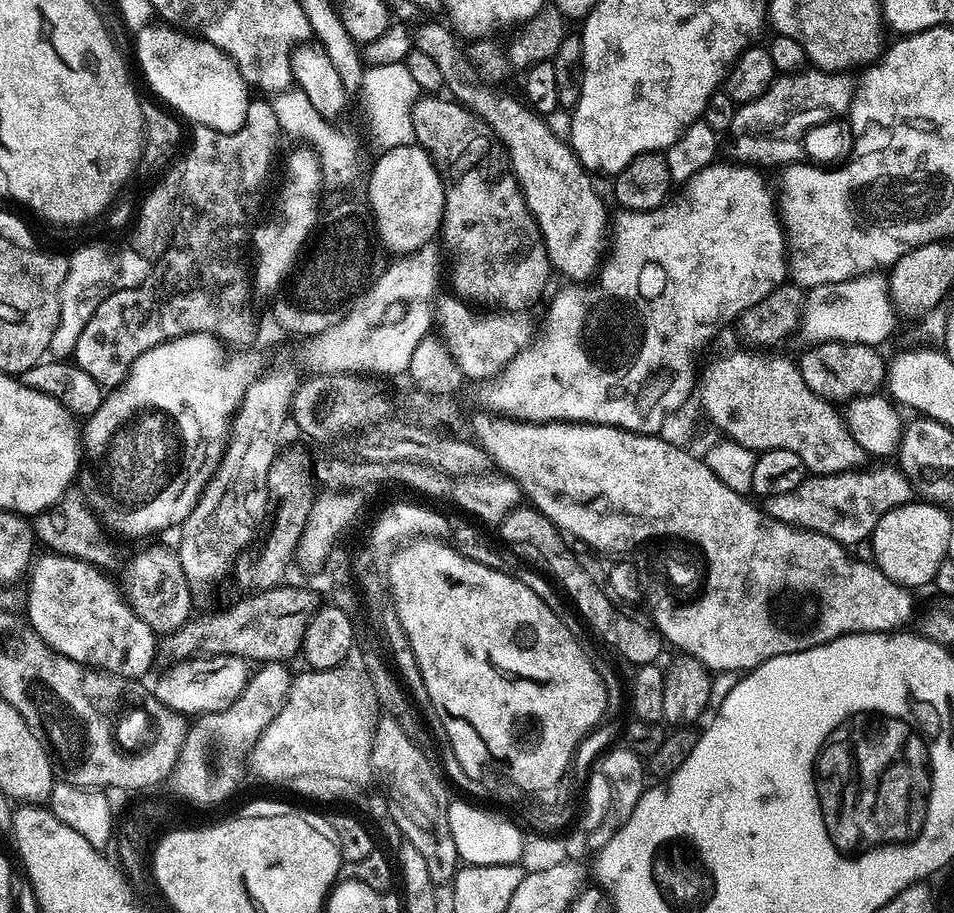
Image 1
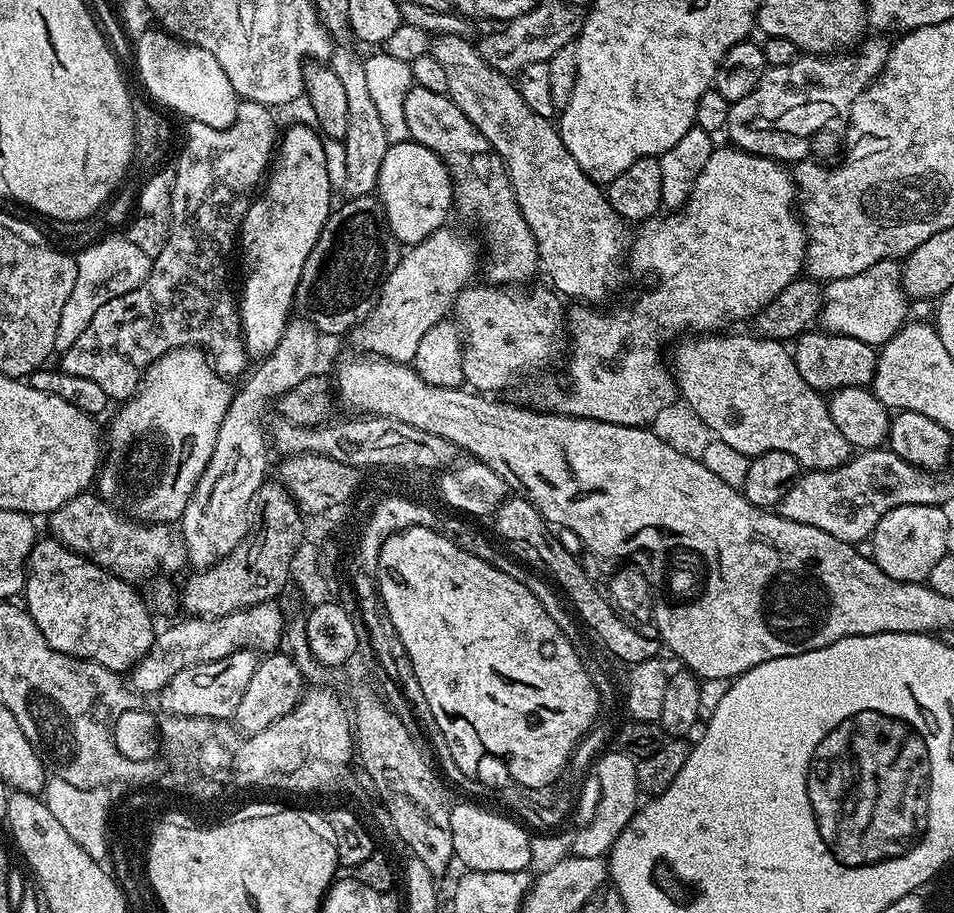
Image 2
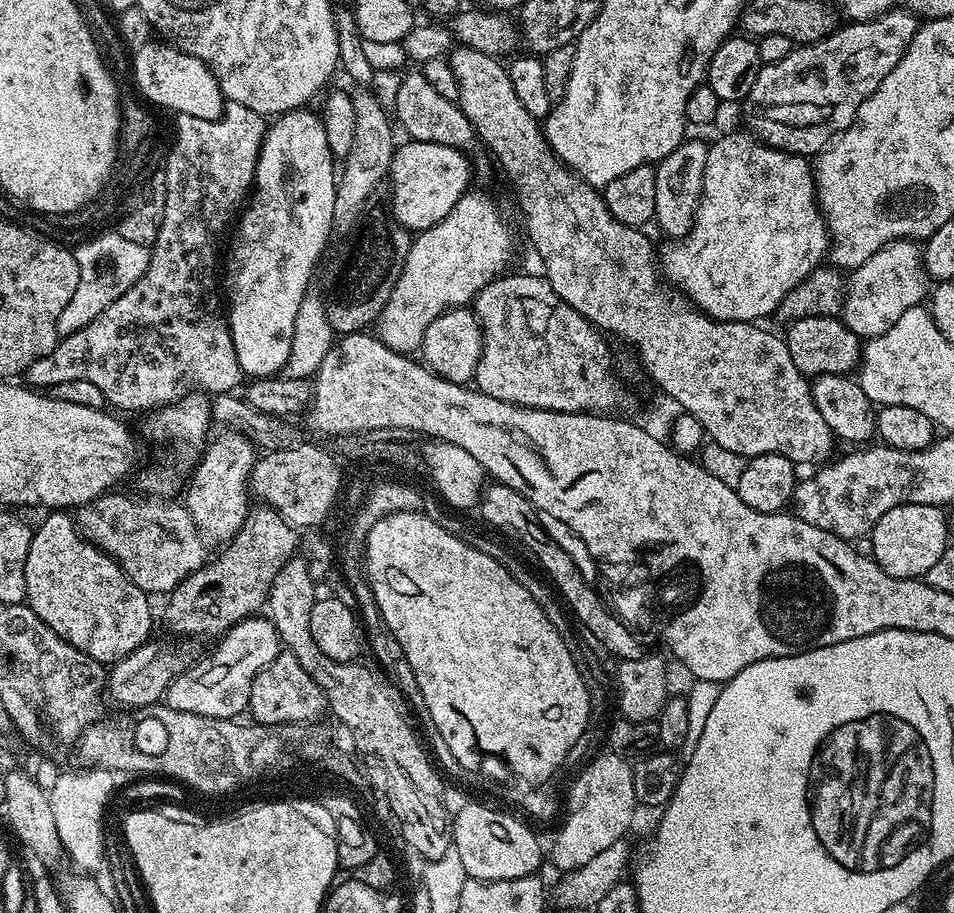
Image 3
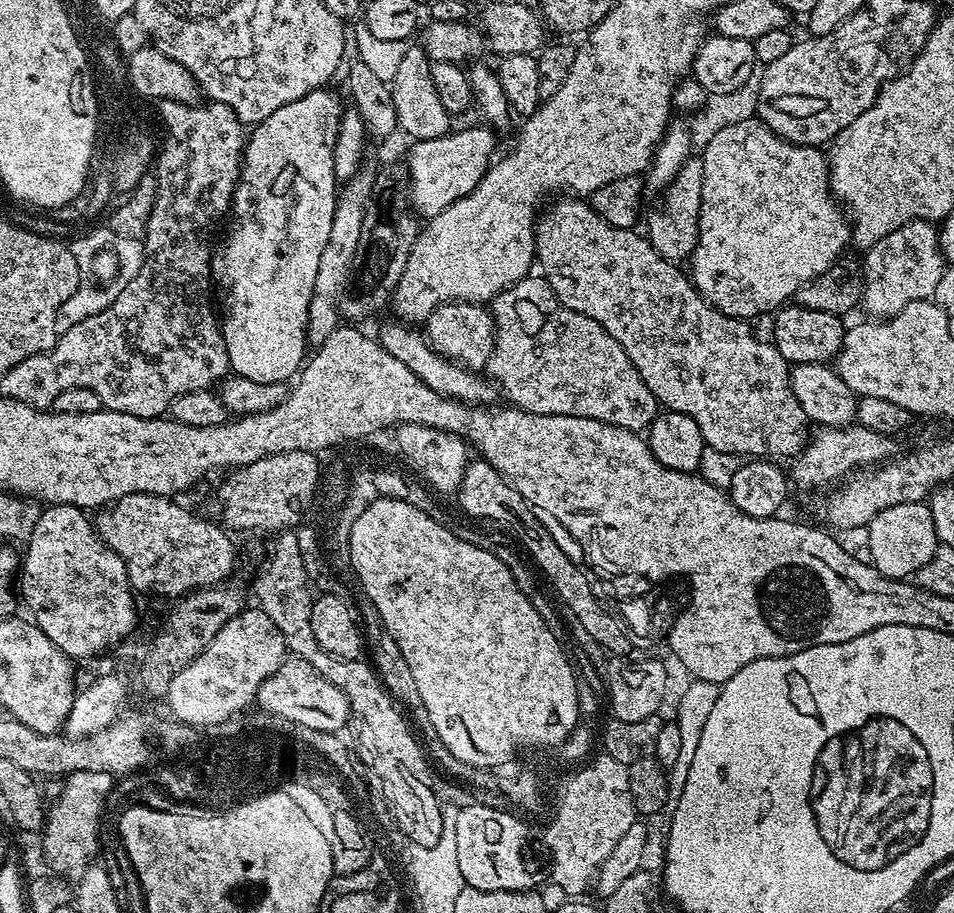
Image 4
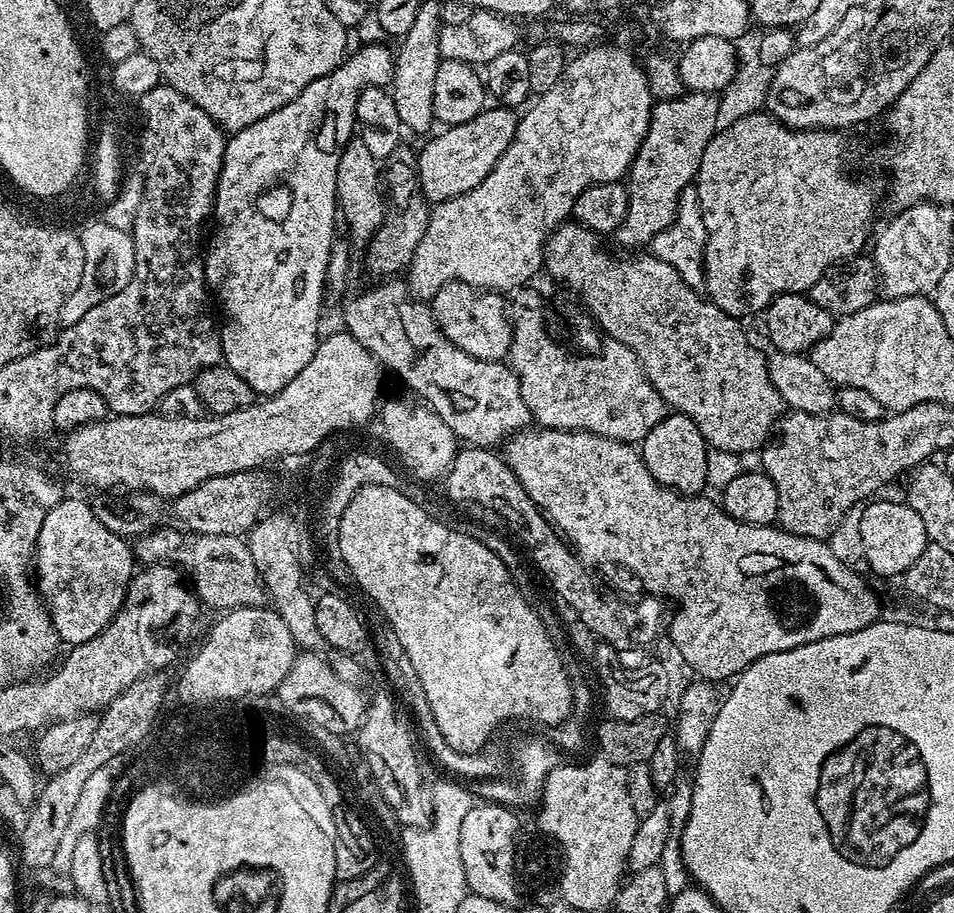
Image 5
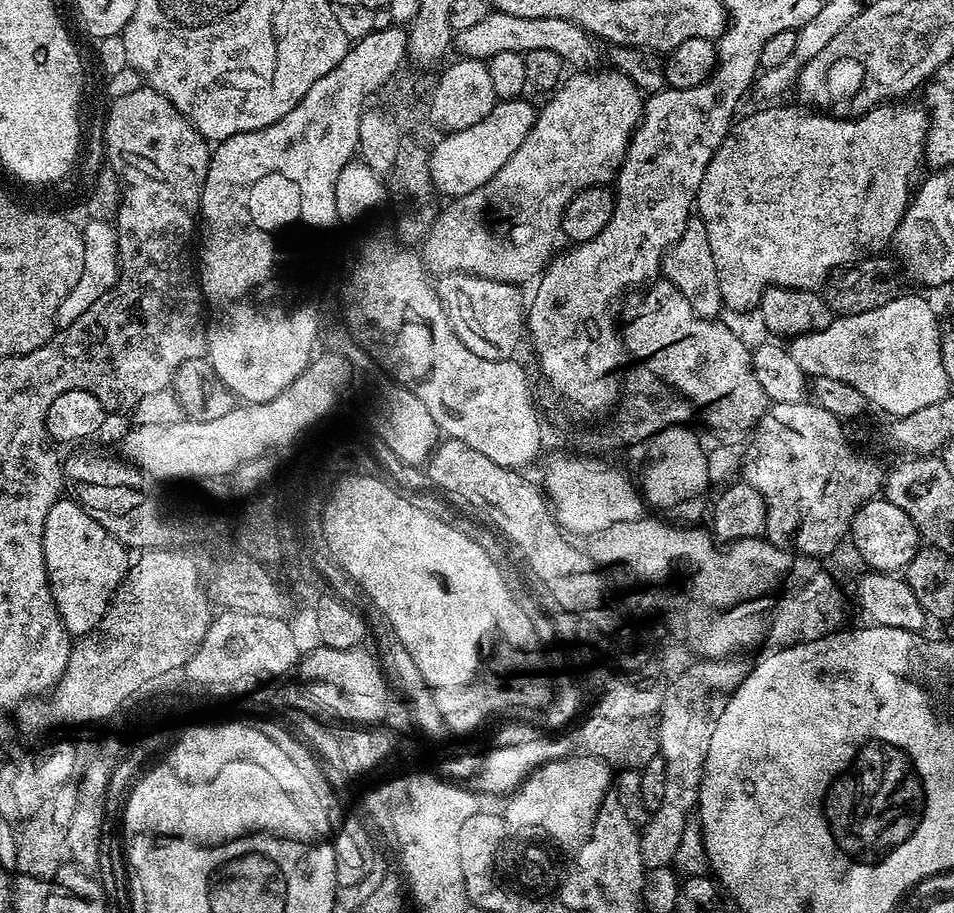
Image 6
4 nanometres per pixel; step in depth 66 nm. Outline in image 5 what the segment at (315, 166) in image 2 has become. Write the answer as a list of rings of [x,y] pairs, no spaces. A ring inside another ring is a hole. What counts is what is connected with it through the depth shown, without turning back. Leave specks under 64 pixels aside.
[[[368,44],[360,48],[356,53],[353,51],[339,66],[330,74],[322,78],[314,78],[310,86],[298,94],[286,106],[274,110],[274,114],[266,114],[258,122],[246,126],[242,130],[231,133],[227,137],[224,148],[224,161],[220,171],[220,181],[216,187],[216,207],[214,209],[214,224],[216,220],[216,233],[212,236],[212,245],[206,248],[204,256],[204,281],[208,283],[211,295],[220,299],[220,308],[224,311],[224,324],[219,325],[220,351],[223,363],[250,386],[253,393],[267,398],[276,395],[298,374],[302,374],[302,366],[310,362],[316,353],[316,345],[320,332],[320,306],[325,305],[325,276],[327,262],[330,260],[331,248],[336,235],[336,220],[338,224],[338,205],[336,202],[336,183],[338,182],[338,158],[342,158],[342,150],[353,139],[356,127],[356,103],[360,92],[364,88],[373,86],[388,86],[392,83],[392,66],[394,63],[394,52],[390,47],[383,48],[380,44]]]

